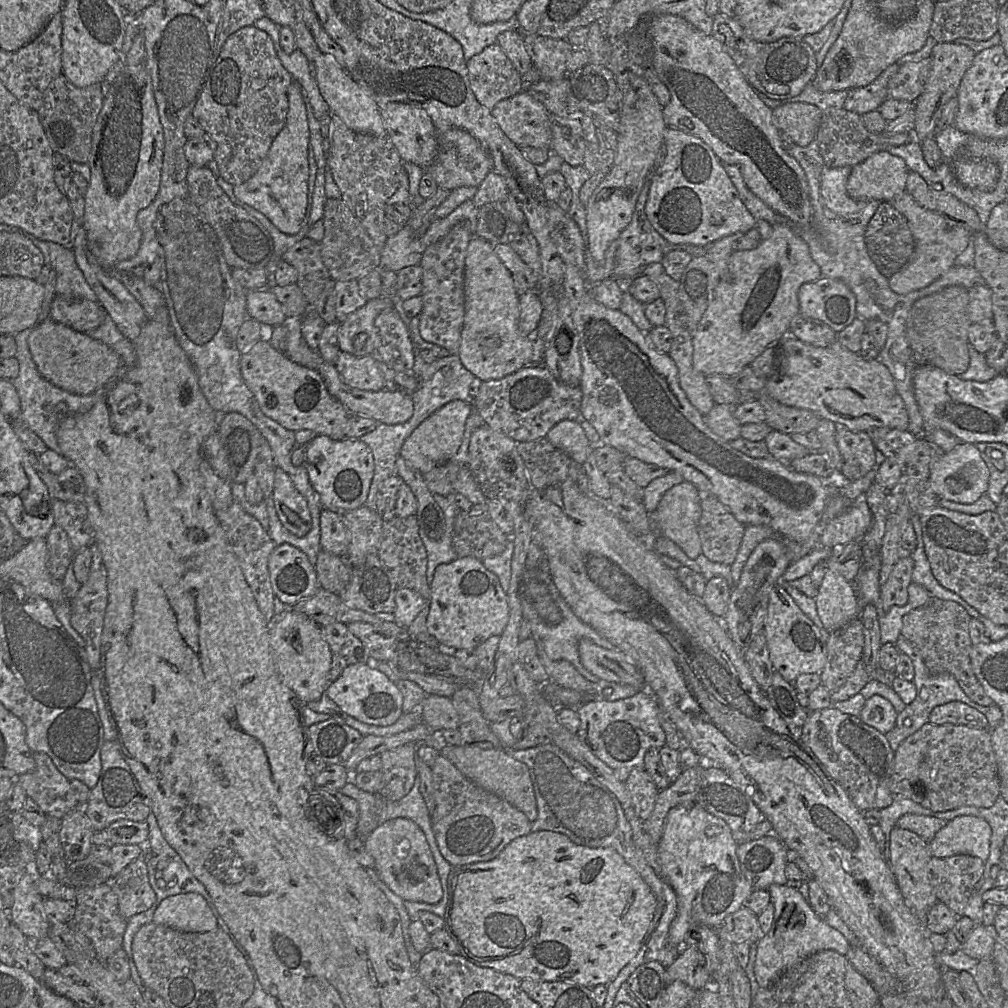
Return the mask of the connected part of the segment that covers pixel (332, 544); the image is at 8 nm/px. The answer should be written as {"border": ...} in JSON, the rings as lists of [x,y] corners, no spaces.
{"border":[[[323,509],[320,515],[321,551],[345,556],[350,538],[344,524],[342,512]]]}

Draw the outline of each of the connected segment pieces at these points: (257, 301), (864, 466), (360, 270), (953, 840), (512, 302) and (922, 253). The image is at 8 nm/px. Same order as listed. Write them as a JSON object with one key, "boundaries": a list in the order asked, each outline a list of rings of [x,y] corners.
{"boundaries":[[[[270,289],[248,290],[246,294],[248,318],[253,318],[265,327],[285,323],[288,318],[276,296]]],[[[840,428],[835,438],[843,458],[841,469],[837,472],[842,479],[856,481],[879,464],[878,452],[867,432]]],[[[341,197],[326,201],[321,221],[324,226],[324,236],[319,242],[320,253],[324,265],[335,282],[358,280],[379,268],[382,250],[374,244]]],[[[963,815],[949,820],[928,842],[932,857],[966,854],[986,861],[990,852],[991,827],[983,818]]],[[[474,236],[465,259],[464,273],[465,316],[461,332],[461,344],[458,357],[463,366],[475,378],[482,382],[501,380],[528,365],[542,363],[543,344],[536,336],[527,338],[519,330],[519,294],[517,293],[511,273],[494,252],[494,245],[487,240]]],[[[906,191],[888,203],[904,216],[915,242],[914,251],[907,264],[889,280],[890,289],[896,294],[904,295],[925,288],[947,272],[968,245],[971,232],[963,226],[949,224],[942,215],[923,208]]]]}

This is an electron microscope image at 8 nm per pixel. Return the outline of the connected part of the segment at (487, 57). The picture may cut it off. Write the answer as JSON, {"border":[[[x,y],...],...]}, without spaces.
{"border":[[[497,43],[487,46],[471,57],[466,61],[466,65],[473,94],[477,101],[489,110],[492,110],[499,101],[512,97],[525,88],[522,76]]]}

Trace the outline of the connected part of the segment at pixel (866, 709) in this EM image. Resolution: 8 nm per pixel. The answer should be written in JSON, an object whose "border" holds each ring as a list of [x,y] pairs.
{"border":[[[873,695],[866,700],[858,718],[878,732],[886,734],[894,727],[896,717],[897,712],[886,698]]]}

